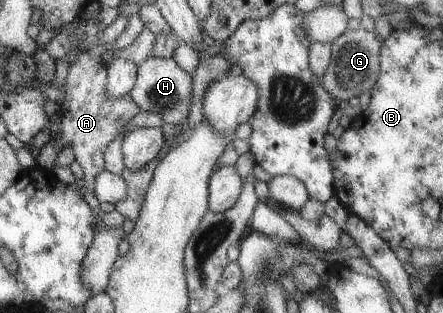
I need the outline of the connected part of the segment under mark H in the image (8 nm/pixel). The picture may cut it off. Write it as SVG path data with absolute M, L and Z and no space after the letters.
M150 56L138 65L135 85L130 91L133 101L143 111L153 111L161 115L164 123L181 127L181 132L189 130L188 115L192 105L193 78L187 71L171 58Z

